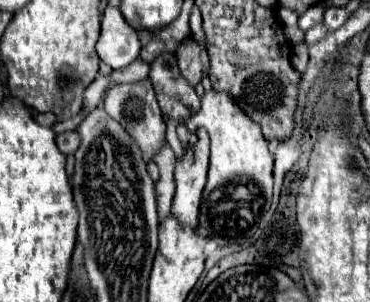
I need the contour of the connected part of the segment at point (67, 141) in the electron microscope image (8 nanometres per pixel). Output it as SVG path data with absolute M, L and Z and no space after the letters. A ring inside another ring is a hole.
M68 131L68 133L62 133L56 137L56 145L64 155L72 155L80 145L80 137L76 131Z

